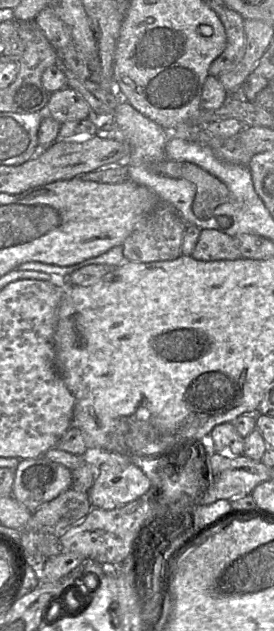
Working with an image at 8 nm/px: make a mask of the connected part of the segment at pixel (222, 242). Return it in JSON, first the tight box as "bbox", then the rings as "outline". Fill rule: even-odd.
{"bbox":[192,229,243,260],"outline":[[[202,229],[192,255],[197,260],[236,260],[243,258],[234,237],[215,229]]]}

